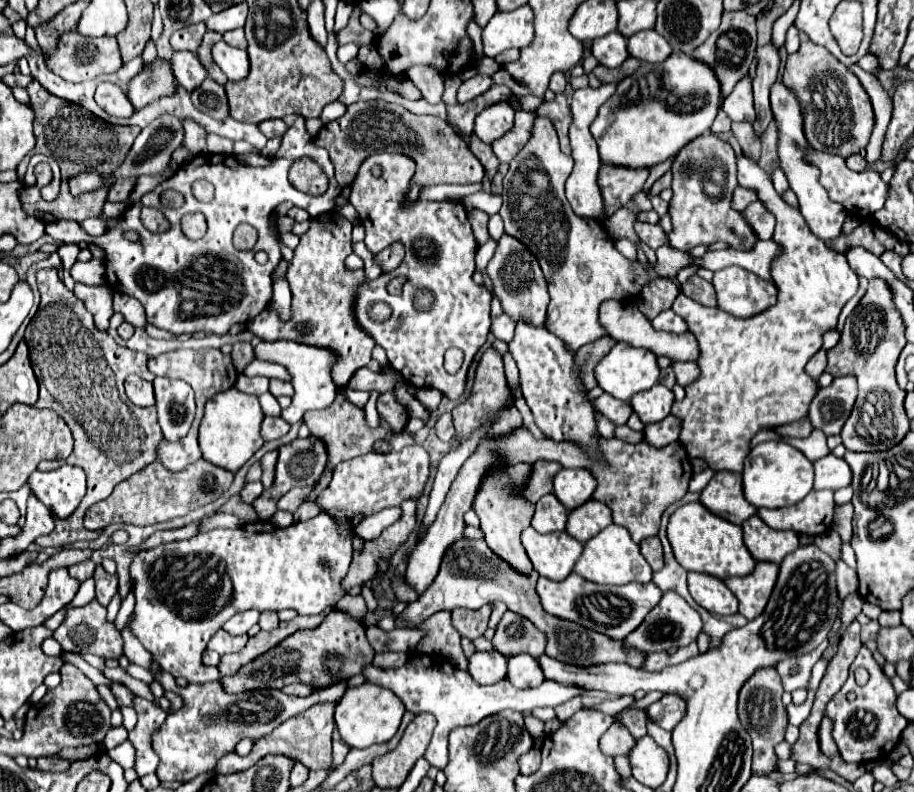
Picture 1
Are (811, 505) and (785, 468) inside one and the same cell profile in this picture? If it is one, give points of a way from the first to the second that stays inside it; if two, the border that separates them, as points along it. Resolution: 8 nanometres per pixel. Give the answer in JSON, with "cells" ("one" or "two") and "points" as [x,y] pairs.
{"cells":"two","points":[[757,510],[762,508],[780,509],[790,507],[791,505],[799,504],[799,501],[802,501],[813,490]]}

